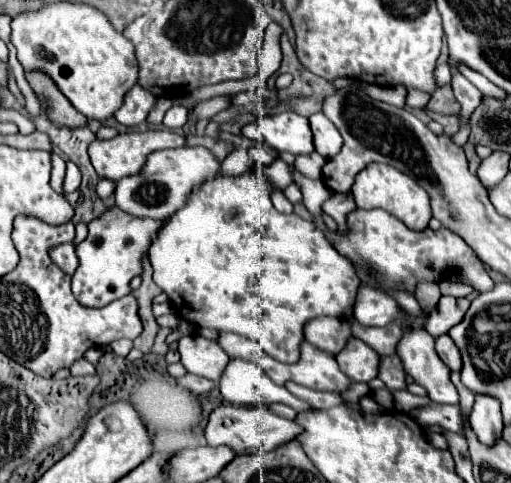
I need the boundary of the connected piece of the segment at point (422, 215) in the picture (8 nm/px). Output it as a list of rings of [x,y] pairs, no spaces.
[[[369,164],[363,172],[359,172],[351,188],[351,194],[355,198],[357,208],[365,208],[365,210],[381,208],[393,214],[395,218],[399,218],[411,230],[425,230],[431,220],[431,206],[427,192],[419,184],[415,184],[415,180],[411,180],[409,176],[387,164]]]

